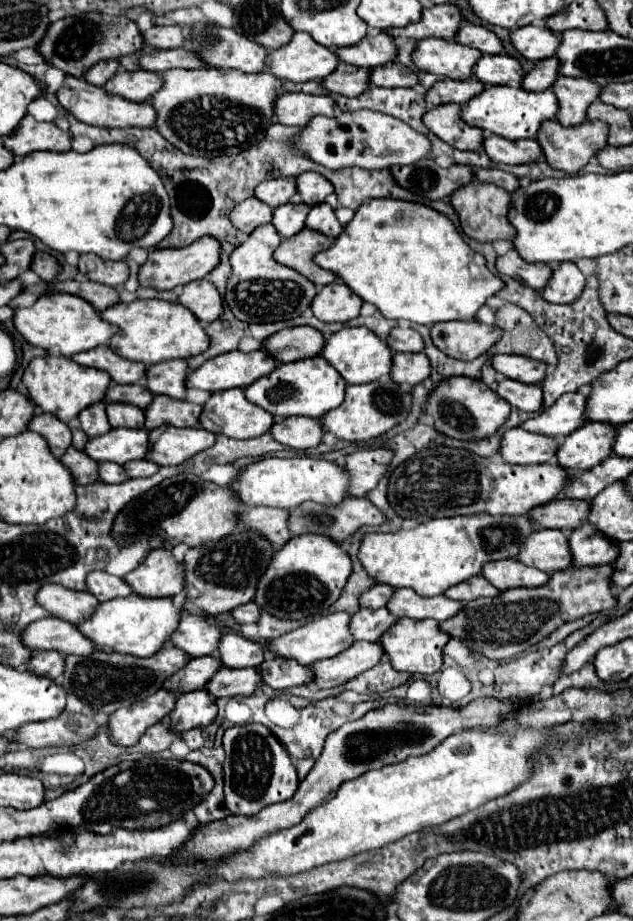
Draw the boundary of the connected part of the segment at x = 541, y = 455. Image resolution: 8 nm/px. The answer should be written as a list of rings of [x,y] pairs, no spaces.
[[[512,428],[502,438],[500,456],[508,464],[546,464],[556,462],[556,446],[558,440],[552,436]]]

